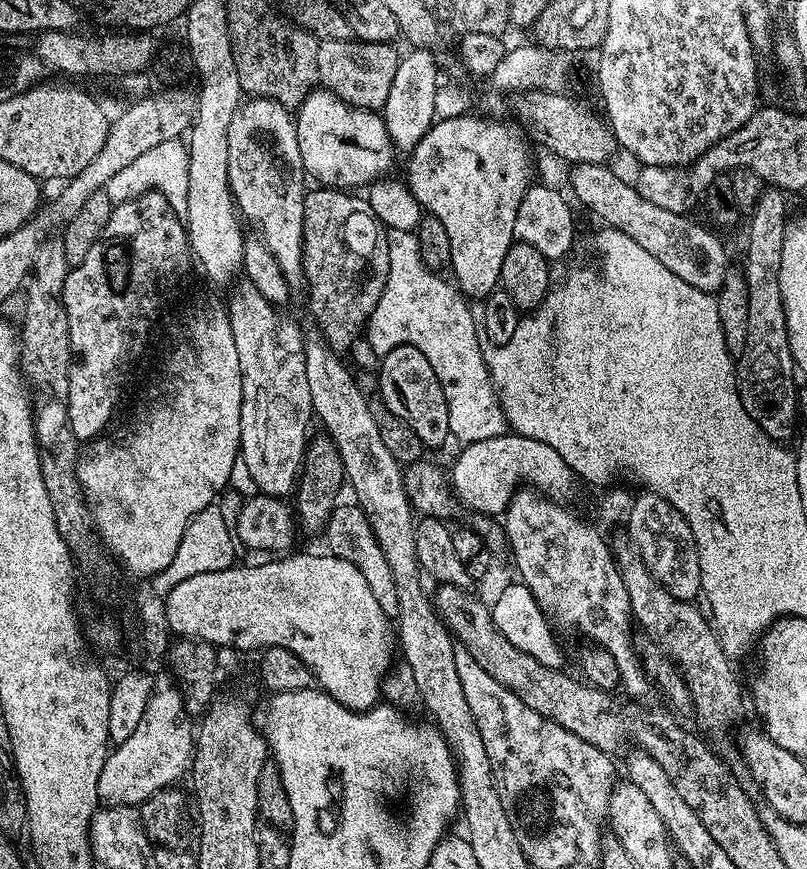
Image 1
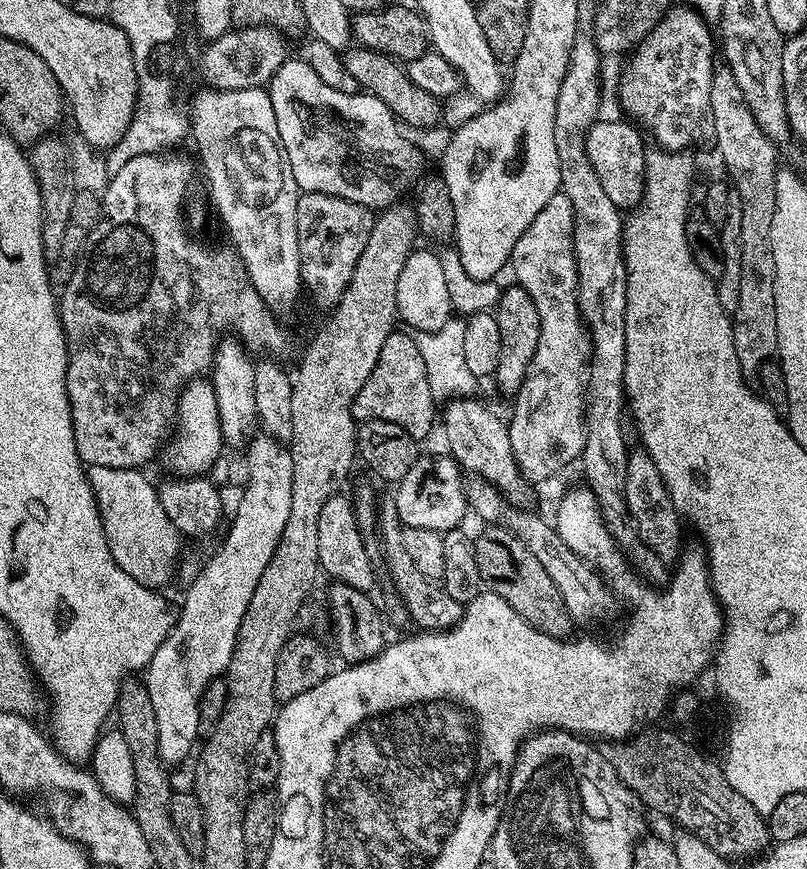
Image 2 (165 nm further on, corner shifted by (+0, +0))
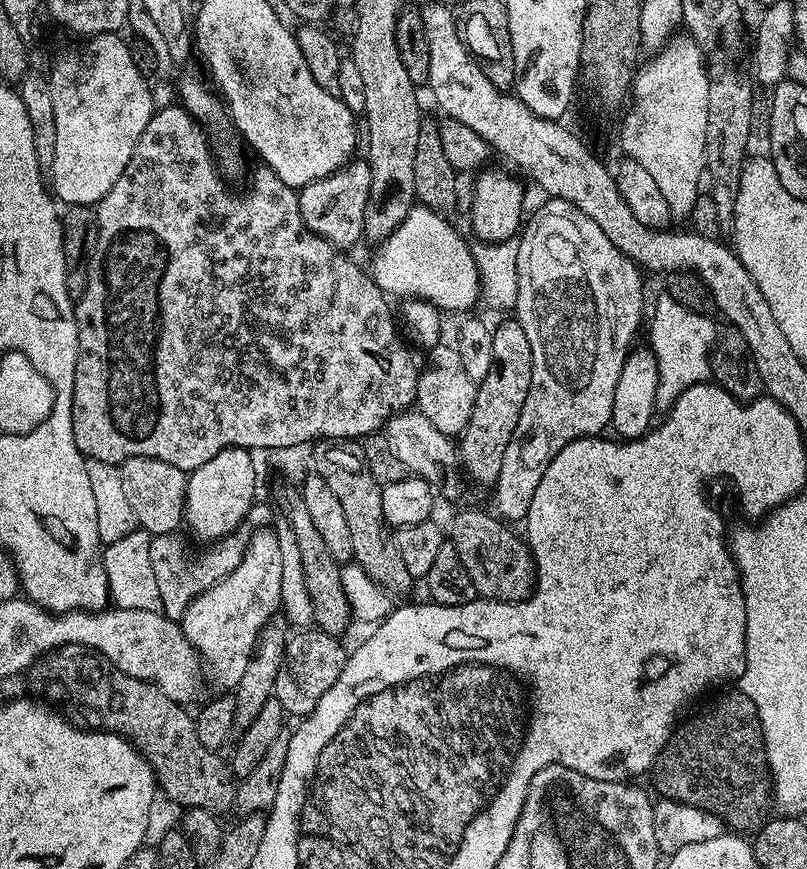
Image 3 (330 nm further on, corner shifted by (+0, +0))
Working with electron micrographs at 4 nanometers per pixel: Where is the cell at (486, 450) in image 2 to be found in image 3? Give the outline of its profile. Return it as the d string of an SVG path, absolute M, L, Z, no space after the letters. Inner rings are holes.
M441 342L427 351L424 364L419 369L419 380L416 383L417 411L442 433L453 438L459 437L468 425L470 414L473 413L474 398L476 397L477 383L470 378L463 369L461 355L453 345Z

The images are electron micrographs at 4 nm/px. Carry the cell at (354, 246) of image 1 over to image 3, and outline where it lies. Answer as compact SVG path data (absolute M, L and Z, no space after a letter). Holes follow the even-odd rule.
M353 158L338 170L334 170L334 174L326 178L318 178L305 188L299 189L300 213L304 225L323 240L329 240L336 248L352 250L348 248L354 247L359 242L360 236L362 240L365 235L364 219L371 181L372 171L367 159Z

